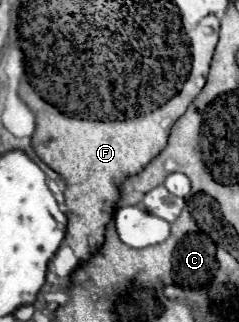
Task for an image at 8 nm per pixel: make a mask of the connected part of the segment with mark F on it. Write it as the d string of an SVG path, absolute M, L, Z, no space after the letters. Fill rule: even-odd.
M205 16L197 28L189 34L193 46L193 66L187 82L165 106L157 108L147 116L137 116L125 122L101 122L101 120L77 120L63 116L57 108L43 102L41 98L31 100L31 108L37 116L37 128L33 134L33 148L37 156L59 172L67 184L67 234L65 244L73 248L79 262L87 262L97 254L105 242L105 226L113 220L113 212L121 198L119 185L129 176L139 174L165 146L171 126L185 114L187 106L201 92L207 82L211 56L219 40L219 18ZM43 140L49 140L49 146L43 146Z

